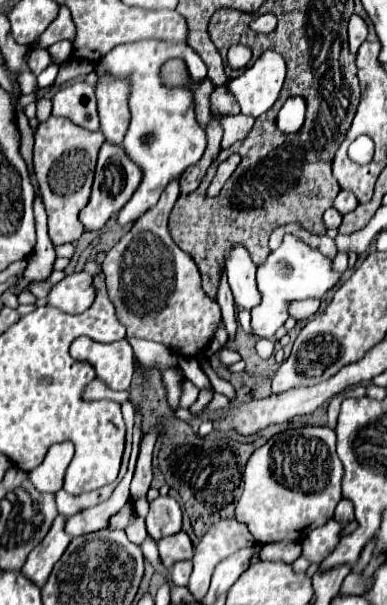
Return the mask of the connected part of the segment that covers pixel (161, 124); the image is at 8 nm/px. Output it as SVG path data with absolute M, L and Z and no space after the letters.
M134 41L134 43L122 43L116 45L110 53L106 53L98 65L104 69L106 75L112 75L114 79L128 79L130 81L130 127L126 131L126 137L122 141L122 147L126 155L142 169L142 181L138 189L134 191L132 199L124 205L124 209L118 213L118 225L128 225L138 221L148 209L152 209L166 185L176 179L176 175L182 175L188 167L192 167L196 161L200 161L204 149L206 149L206 135L204 129L196 123L194 117L194 103L192 93L184 87L166 89L160 83L158 71L160 65L166 59L180 57L186 61L186 67L192 75L192 79L200 81L206 75L206 65L200 59L200 55L184 43L164 43L164 41Z

